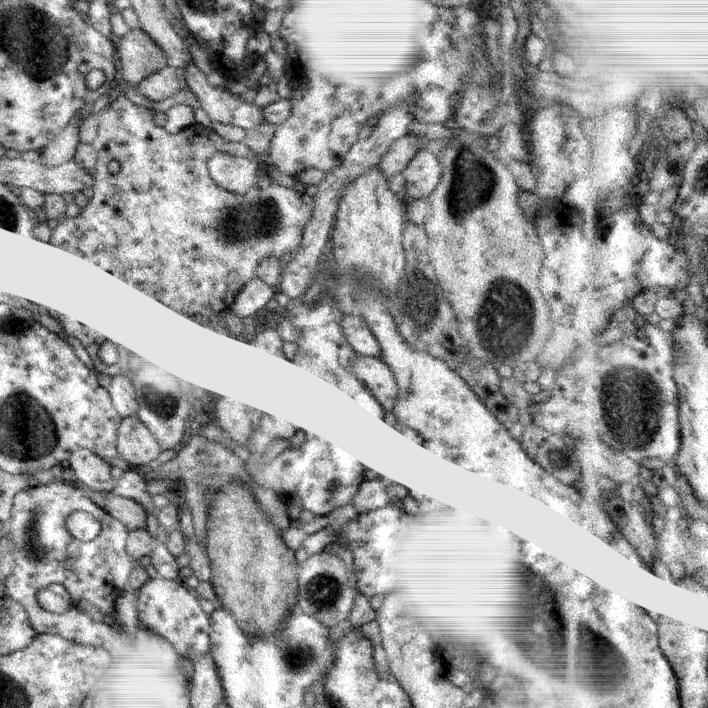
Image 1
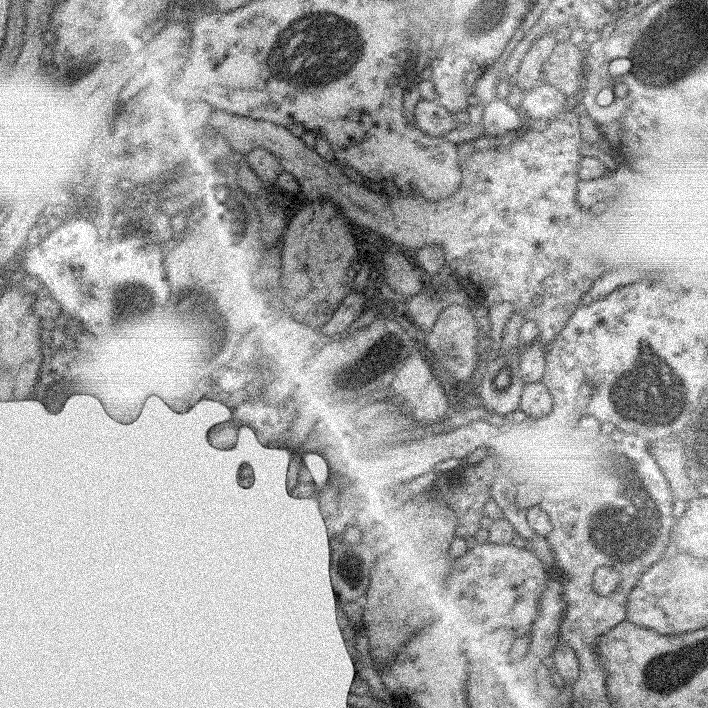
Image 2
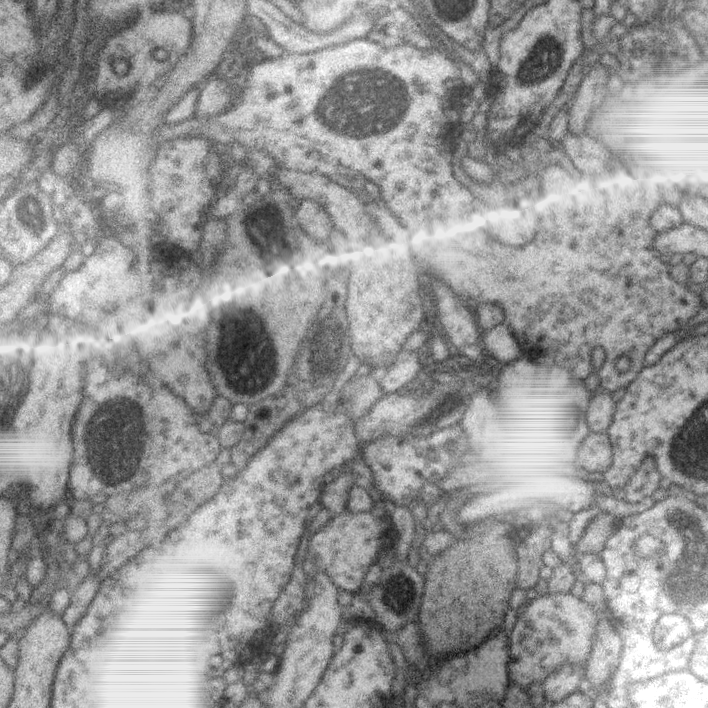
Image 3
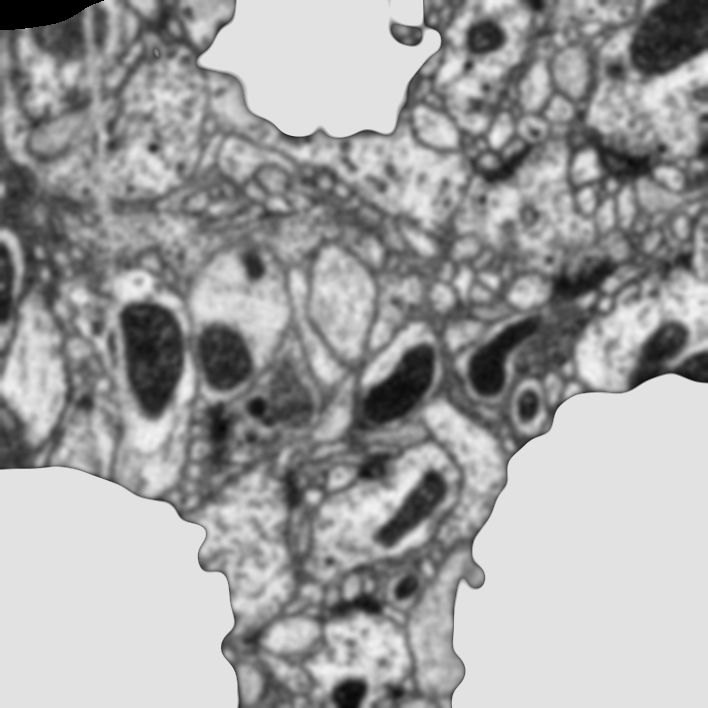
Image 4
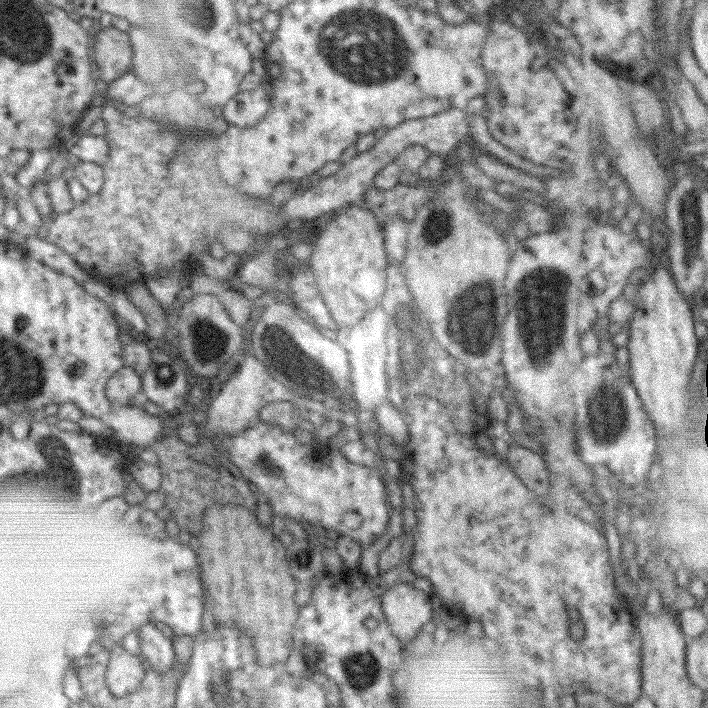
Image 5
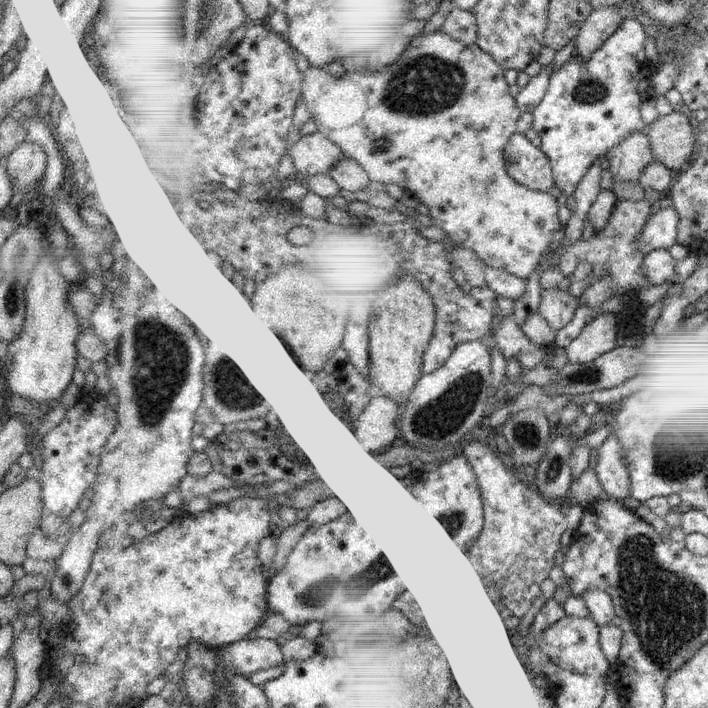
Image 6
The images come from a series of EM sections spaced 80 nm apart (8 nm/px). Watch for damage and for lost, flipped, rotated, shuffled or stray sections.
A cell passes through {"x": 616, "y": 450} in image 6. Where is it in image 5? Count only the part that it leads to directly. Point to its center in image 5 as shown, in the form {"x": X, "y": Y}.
{"x": 122, "y": 384}

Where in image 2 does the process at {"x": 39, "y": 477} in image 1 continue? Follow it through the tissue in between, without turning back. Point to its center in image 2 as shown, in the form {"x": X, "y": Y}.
{"x": 670, "y": 452}

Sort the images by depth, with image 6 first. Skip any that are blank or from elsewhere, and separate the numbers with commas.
6, 4, 5, 2, 3, 1

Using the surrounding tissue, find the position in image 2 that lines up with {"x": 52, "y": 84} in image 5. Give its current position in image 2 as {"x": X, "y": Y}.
{"x": 627, "y": 103}

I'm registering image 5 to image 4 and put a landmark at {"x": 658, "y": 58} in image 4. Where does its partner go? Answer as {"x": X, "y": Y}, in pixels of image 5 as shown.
{"x": 23, "y": 44}

